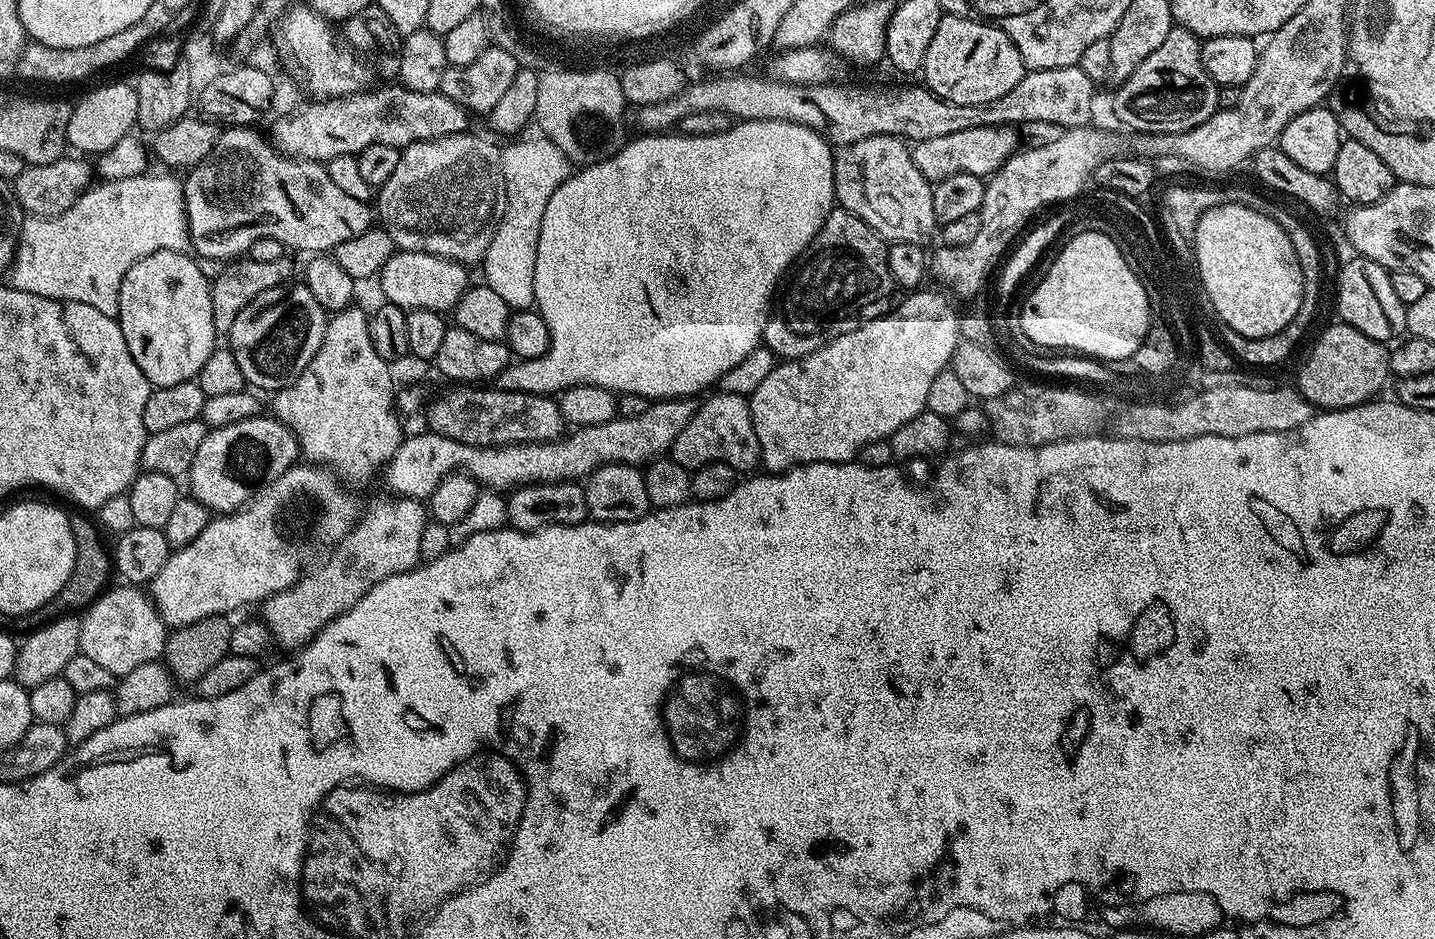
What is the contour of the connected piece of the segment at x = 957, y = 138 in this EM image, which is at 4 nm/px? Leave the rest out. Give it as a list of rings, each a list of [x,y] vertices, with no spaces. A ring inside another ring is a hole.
[[[1003,124],[997,128],[971,128],[955,134],[942,134],[939,138],[926,138],[911,145],[914,166],[922,170],[929,182],[939,182],[956,174],[990,177],[1021,147],[1015,127]]]

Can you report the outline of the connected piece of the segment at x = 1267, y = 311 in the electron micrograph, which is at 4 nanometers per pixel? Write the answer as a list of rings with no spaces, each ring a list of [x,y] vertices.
[[[1224,204],[1214,206],[1206,213],[1208,216],[1201,218],[1205,224],[1200,224],[1201,263],[1206,269],[1209,291],[1214,294],[1216,306],[1227,314],[1227,327],[1246,338],[1278,334],[1278,330],[1286,327],[1294,314],[1298,314],[1304,297],[1304,275],[1286,230],[1282,230],[1268,213],[1248,206]]]

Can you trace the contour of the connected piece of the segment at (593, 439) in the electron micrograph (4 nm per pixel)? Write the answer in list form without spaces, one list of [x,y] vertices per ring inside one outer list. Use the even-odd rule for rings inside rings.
[[[692,398],[661,400],[649,403],[645,412],[629,420],[617,418],[602,422],[602,426],[577,428],[558,440],[541,444],[505,444],[502,448],[475,448],[437,432],[421,430],[417,436],[409,435],[401,440],[398,450],[383,469],[382,477],[392,491],[389,493],[421,502],[434,494],[442,478],[461,470],[488,490],[511,490],[521,484],[549,484],[559,480],[579,481],[607,464],[644,466],[663,457],[671,449],[674,438],[690,426],[690,418],[694,418],[697,407],[697,401]]]

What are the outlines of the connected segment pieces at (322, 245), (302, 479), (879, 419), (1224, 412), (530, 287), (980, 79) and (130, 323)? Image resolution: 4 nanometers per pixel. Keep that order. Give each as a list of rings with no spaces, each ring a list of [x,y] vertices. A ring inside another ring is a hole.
[[[228,126],[221,131],[216,139],[214,150],[202,162],[198,162],[195,168],[187,173],[188,177],[183,177],[184,186],[184,217],[188,220],[188,238],[190,248],[201,261],[204,262],[231,262],[237,258],[243,257],[250,245],[258,242],[258,238],[274,238],[282,242],[285,249],[292,250],[297,248],[303,254],[328,254],[331,253],[342,242],[362,234],[367,228],[373,227],[374,212],[368,209],[369,205],[358,198],[350,198],[350,194],[345,194],[334,181],[331,180],[327,167],[318,160],[297,160],[294,156],[285,156],[282,152],[277,152],[271,139],[264,136],[252,126]]]
[[[297,462],[292,465],[290,470],[286,470],[286,474],[274,478],[274,482],[270,482],[266,487],[261,488],[243,508],[237,508],[234,512],[217,515],[206,526],[206,530],[202,530],[202,534],[198,534],[198,538],[194,538],[194,542],[175,549],[175,551],[169,555],[166,566],[162,566],[162,570],[158,570],[158,574],[151,582],[150,595],[152,601],[156,603],[156,609],[160,612],[160,616],[164,619],[164,623],[168,625],[169,629],[174,629],[186,626],[190,622],[198,622],[202,618],[232,614],[235,608],[244,608],[247,604],[257,603],[256,605],[259,605],[261,602],[269,600],[274,594],[278,594],[282,590],[286,590],[290,586],[297,584],[309,567],[309,565],[307,566],[308,559],[315,554],[316,544],[328,544],[327,546],[339,544],[362,515],[362,504],[360,508],[359,502],[356,501],[355,494],[347,492],[343,487],[347,488],[342,483],[340,477],[337,476],[331,468],[326,468],[323,464]]]
[[[924,291],[905,295],[908,297],[901,304],[899,301],[894,310],[864,321],[850,334],[842,334],[802,358],[777,363],[776,368],[758,382],[758,390],[748,397],[748,405],[760,443],[760,464],[768,467],[765,469],[769,473],[786,472],[799,464],[855,461],[867,444],[889,439],[902,422],[910,422],[910,418],[927,409],[930,385],[951,365],[956,347],[962,343],[962,316],[956,313],[953,297],[947,291]]]
[[[1218,386],[1210,387],[1207,396],[1197,397],[1184,407],[1169,409],[1133,408],[1124,419],[1120,420],[1120,430],[1116,435],[1124,440],[1145,440],[1146,442],[1182,442],[1190,438],[1203,436],[1225,436],[1226,438],[1242,438],[1246,434],[1262,434],[1263,432],[1289,432],[1306,422],[1314,415],[1314,405],[1308,401],[1299,387],[1292,388],[1251,388],[1250,386]]]
[[[536,134],[533,140],[520,139],[524,138],[513,139],[500,148],[506,182],[506,210],[482,261],[483,283],[496,291],[510,310],[528,310],[535,305],[534,262],[538,262],[538,234],[542,234],[546,202],[550,202],[550,194],[554,194],[574,171],[572,161],[544,135]]]
[[[941,15],[938,30],[934,38],[930,38],[930,47],[926,49],[926,58],[922,69],[923,83],[936,96],[955,104],[985,104],[994,102],[994,98],[1002,98],[1023,78],[1026,69],[1020,51],[1014,42],[1001,28],[985,24],[983,20],[967,20],[964,16]]]
[[[158,250],[154,254],[146,254],[146,258],[134,262],[134,266],[126,270],[118,294],[122,338],[126,338],[126,346],[130,346],[134,362],[138,362],[138,370],[142,370],[142,374],[146,374],[155,387],[178,386],[178,382],[195,380],[206,358],[210,358],[210,354],[218,347],[214,314],[210,314],[211,293],[210,278],[187,251]]]

